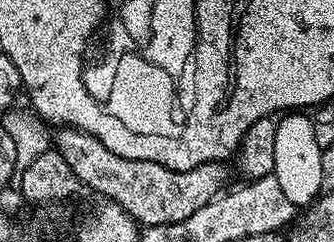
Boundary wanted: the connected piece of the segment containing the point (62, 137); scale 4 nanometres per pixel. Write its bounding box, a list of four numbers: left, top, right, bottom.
[53,127,227,226]

